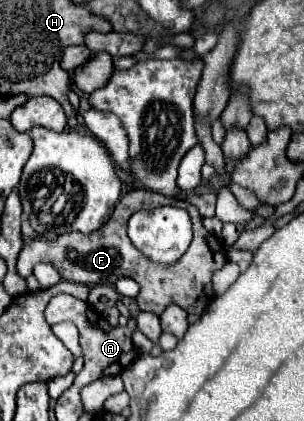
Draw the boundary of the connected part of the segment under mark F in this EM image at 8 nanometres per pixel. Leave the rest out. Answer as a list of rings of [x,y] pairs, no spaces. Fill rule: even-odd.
[[[134,189],[120,198],[114,214],[102,228],[98,228],[90,234],[80,234],[78,230],[74,230],[74,232],[60,234],[56,240],[32,240],[30,244],[26,244],[18,256],[18,266],[16,266],[18,274],[28,278],[32,274],[32,268],[38,262],[48,262],[58,270],[58,274],[64,280],[80,282],[86,286],[94,286],[94,284],[112,286],[120,278],[132,278],[140,284],[140,294],[136,296],[140,310],[148,310],[148,312],[154,312],[160,316],[168,304],[178,304],[188,314],[202,314],[206,310],[206,306],[212,302],[212,298],[210,298],[212,276],[216,270],[220,270],[226,264],[226,254],[224,254],[222,240],[218,236],[210,234],[202,226],[196,206],[192,206],[186,200],[166,198],[166,196],[160,196],[154,192]],[[155,206],[180,206],[190,214],[190,220],[194,224],[194,238],[192,238],[190,248],[172,266],[160,266],[160,264],[154,266],[154,262],[144,258],[134,248],[134,244],[130,242],[130,238],[126,234],[126,222],[128,222],[130,214],[134,214],[140,208],[154,208]]]

